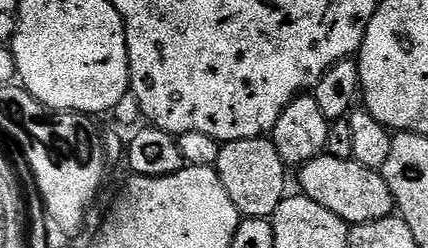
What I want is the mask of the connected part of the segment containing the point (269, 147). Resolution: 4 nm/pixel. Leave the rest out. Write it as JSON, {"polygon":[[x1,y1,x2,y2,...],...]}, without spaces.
{"polygon":[[256,136,222,143,216,170,223,182,223,190,231,194,231,202,235,202,242,217,272,217,274,210,281,205,281,201,287,195,285,189,287,165,283,158,279,158,279,150,275,150,272,139]]}

